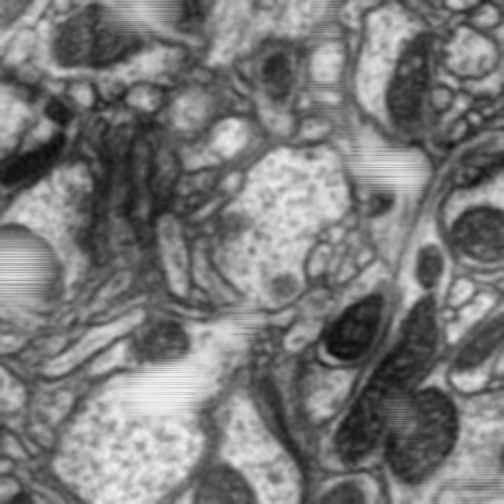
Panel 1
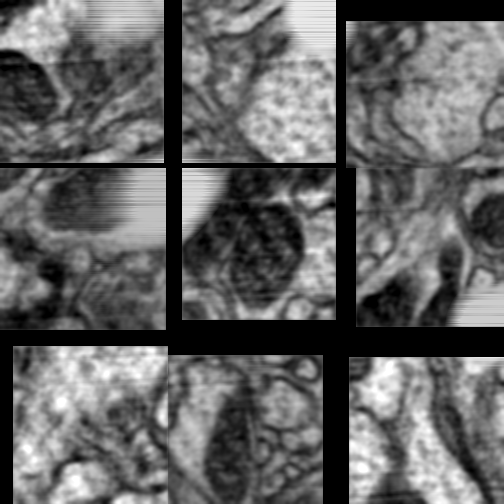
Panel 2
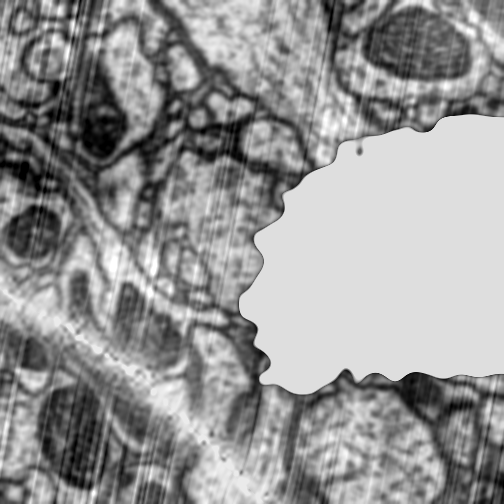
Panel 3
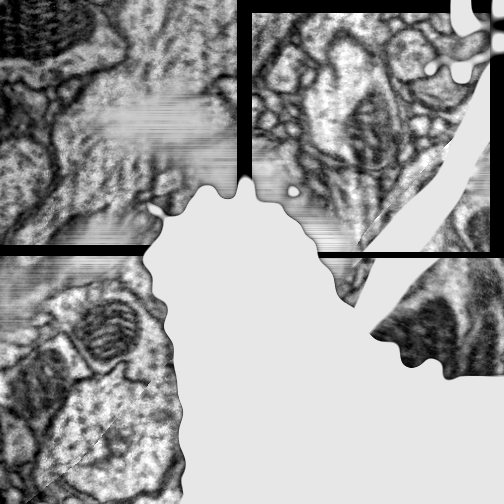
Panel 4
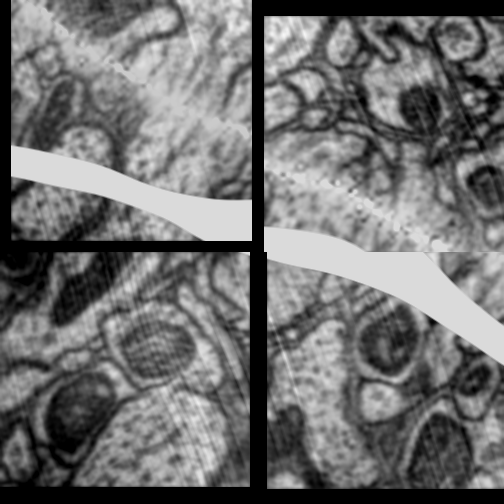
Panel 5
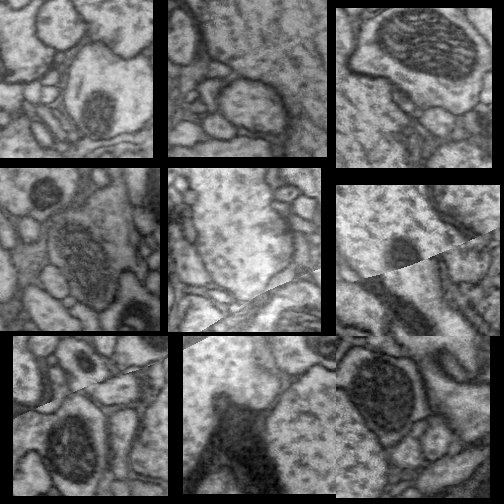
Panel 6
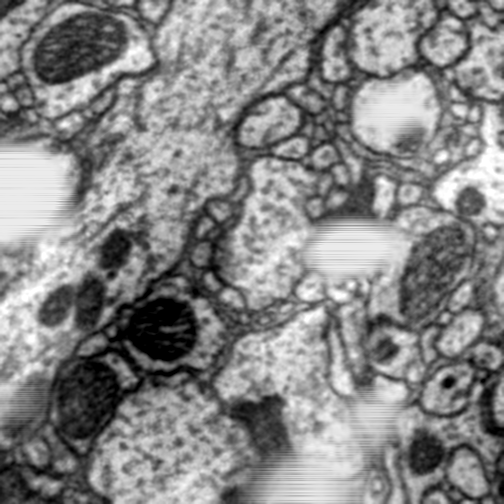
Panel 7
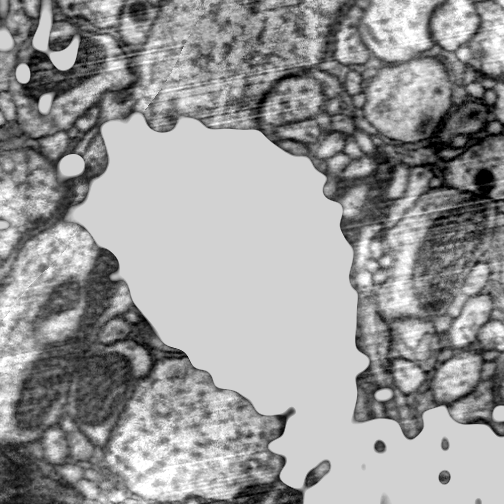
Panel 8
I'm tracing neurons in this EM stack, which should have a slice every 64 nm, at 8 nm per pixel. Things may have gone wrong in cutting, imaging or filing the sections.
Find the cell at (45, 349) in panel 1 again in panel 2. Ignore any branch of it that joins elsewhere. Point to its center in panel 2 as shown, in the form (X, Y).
(238, 1)

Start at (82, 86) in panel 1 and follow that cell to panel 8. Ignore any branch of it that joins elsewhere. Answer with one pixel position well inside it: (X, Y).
(52, 147)

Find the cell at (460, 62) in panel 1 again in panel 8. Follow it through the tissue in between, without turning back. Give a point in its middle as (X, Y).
(452, 26)

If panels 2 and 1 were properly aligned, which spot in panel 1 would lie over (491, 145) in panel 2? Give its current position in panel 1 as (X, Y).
(313, 292)

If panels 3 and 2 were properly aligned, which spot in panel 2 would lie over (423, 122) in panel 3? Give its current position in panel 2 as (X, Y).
(86, 276)

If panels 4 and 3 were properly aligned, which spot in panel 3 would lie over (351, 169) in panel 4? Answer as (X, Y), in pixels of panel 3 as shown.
(119, 165)

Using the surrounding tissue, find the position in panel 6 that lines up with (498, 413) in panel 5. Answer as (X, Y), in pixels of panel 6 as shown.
(55, 388)

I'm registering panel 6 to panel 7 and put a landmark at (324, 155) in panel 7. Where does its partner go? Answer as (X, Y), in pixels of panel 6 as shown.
(189, 136)

